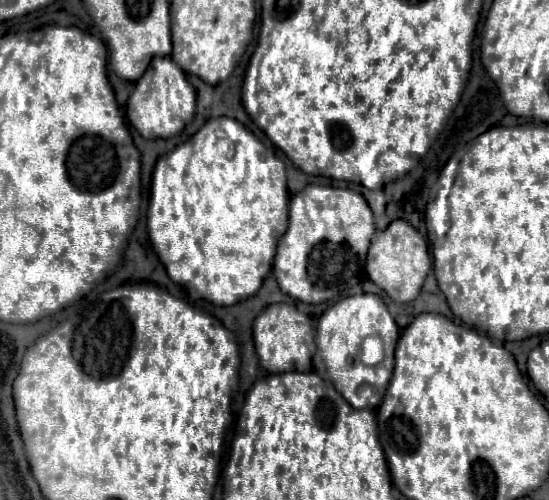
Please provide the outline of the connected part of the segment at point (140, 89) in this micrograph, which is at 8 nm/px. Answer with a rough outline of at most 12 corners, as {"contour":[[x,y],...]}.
{"contour":[[170,56],[136,82],[126,116],[144,138],[172,138],[196,92]]}

